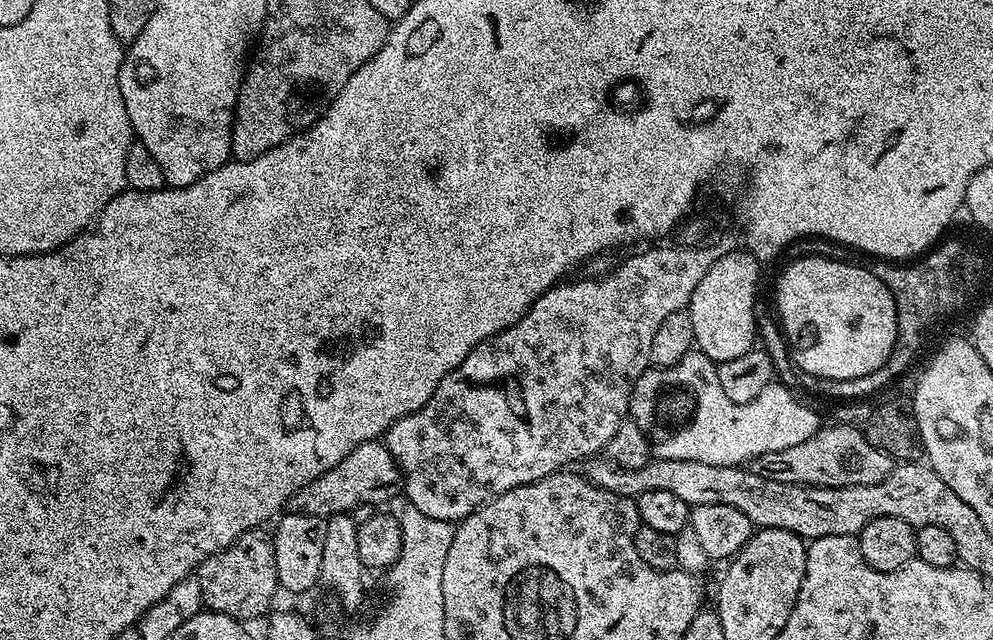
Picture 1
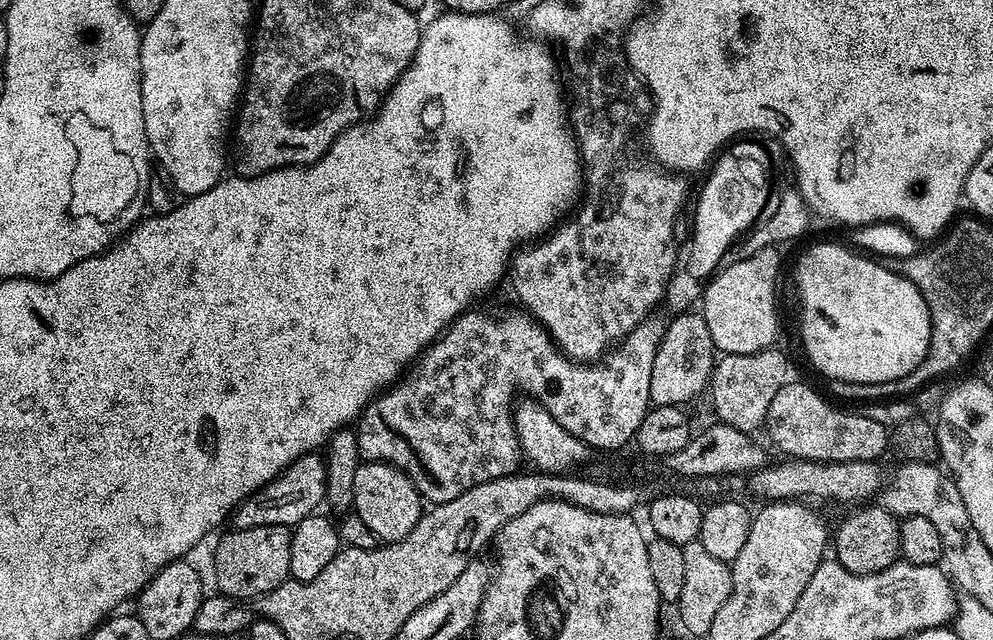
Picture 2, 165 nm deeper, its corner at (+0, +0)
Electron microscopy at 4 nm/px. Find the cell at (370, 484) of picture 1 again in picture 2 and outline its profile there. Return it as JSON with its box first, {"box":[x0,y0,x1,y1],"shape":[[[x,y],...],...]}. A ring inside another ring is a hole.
{"box":[234,454,326,529],"shape":[[[309,454],[300,456],[287,468],[276,480],[271,480],[266,486],[262,486],[252,496],[246,497],[236,507],[234,524],[238,528],[253,528],[254,526],[274,526],[281,524],[284,528],[291,529],[298,522],[313,515],[316,508],[326,496],[324,486],[324,464],[319,455]]]}

